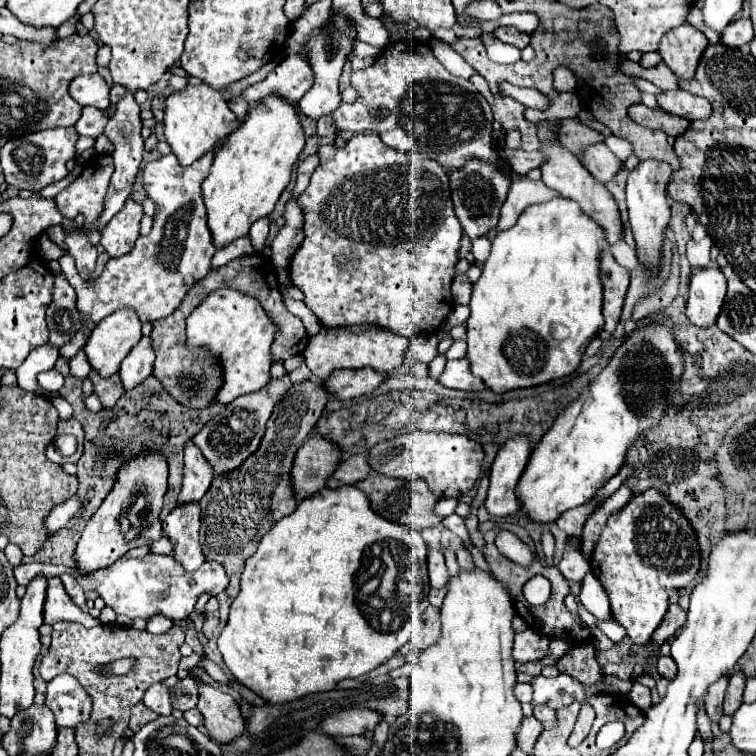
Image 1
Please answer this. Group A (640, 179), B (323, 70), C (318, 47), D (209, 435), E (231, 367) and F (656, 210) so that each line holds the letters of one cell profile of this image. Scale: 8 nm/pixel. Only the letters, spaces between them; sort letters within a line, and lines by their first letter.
A F
B C
D
E

